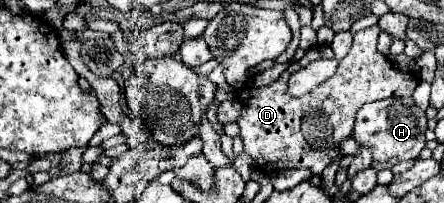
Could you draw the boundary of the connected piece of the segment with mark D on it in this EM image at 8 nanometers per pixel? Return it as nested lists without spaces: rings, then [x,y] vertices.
[[[378,25],[360,30],[353,35],[351,51],[339,59],[339,67],[331,79],[317,85],[303,97],[291,97],[287,93],[289,77],[301,67],[317,61],[321,57],[331,59],[333,51],[329,45],[319,45],[307,49],[305,55],[295,61],[281,77],[265,87],[247,87],[239,91],[243,101],[243,115],[237,121],[241,127],[241,139],[245,151],[255,159],[259,169],[265,173],[305,167],[313,175],[321,175],[325,167],[341,159],[341,143],[351,137],[355,113],[361,105],[385,97],[411,97],[419,85],[419,77],[411,71],[395,69],[393,63],[377,51],[377,41],[381,30]]]

